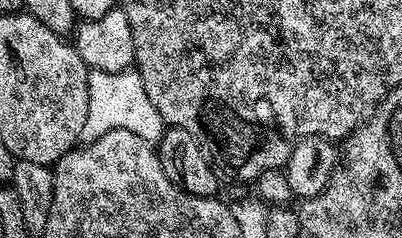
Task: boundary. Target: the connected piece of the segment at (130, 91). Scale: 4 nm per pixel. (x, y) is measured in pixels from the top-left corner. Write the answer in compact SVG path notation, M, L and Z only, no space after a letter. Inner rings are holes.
M136 70L123 72L89 72L89 101L87 102L87 120L83 122L81 140L88 142L107 134L112 128L131 130L139 138L157 142L163 129L161 116L151 106L143 90L141 76Z

